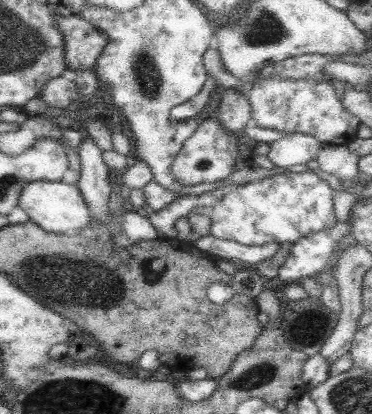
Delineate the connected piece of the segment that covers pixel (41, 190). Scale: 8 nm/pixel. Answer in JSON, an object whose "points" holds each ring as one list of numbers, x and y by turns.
{"points":[[35,180,26,183,18,193,16,205,27,215,28,221,49,233,78,233,91,220,77,186,62,181]]}

